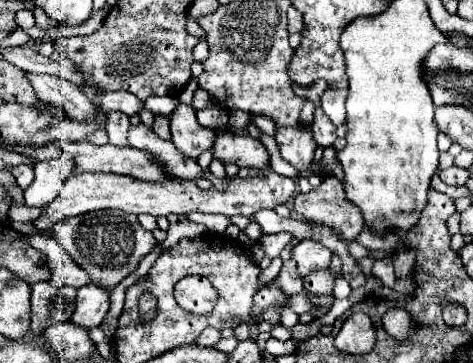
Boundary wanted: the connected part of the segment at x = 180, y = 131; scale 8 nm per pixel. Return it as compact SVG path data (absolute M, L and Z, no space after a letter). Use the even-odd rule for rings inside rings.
M180 103L170 113L170 133L176 149L192 159L196 159L202 151L210 149L216 135L214 129L202 127L198 123L194 109L186 103Z

